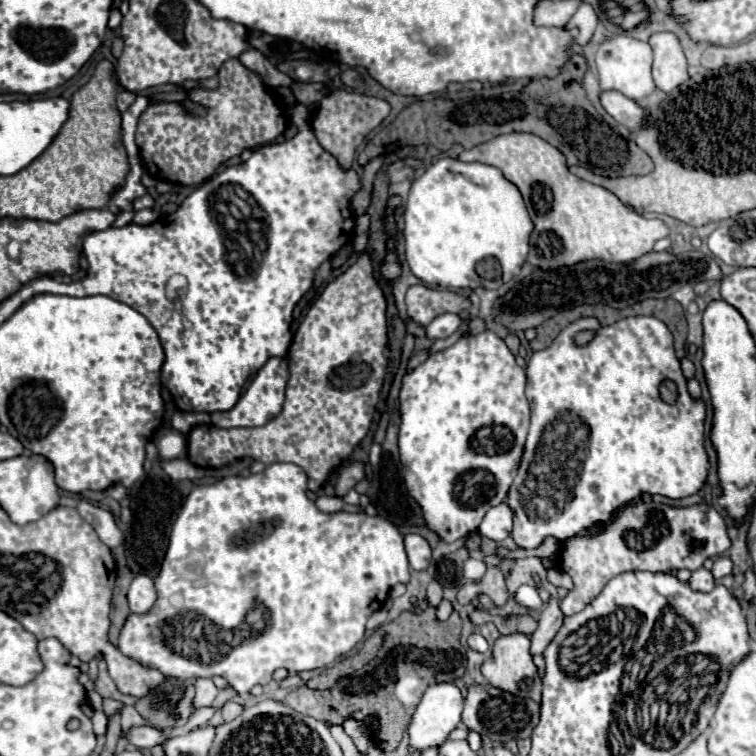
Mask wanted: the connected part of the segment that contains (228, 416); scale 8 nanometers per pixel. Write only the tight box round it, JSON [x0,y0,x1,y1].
[211,356,289,428]

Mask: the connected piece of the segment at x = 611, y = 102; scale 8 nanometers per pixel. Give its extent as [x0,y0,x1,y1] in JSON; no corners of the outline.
[599,90,645,130]

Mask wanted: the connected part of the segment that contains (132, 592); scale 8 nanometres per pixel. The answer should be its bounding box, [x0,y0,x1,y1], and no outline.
[127,576,157,614]

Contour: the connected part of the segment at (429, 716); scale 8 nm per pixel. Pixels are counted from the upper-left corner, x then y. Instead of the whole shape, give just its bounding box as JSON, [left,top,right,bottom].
[409,682,463,750]

